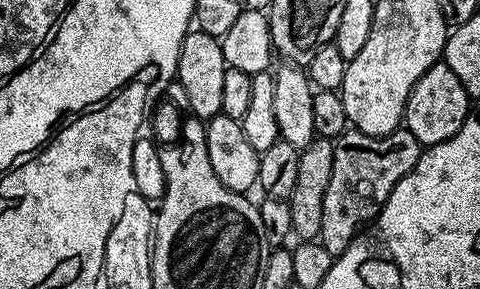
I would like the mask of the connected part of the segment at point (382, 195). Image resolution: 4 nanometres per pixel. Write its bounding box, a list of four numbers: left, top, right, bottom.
[320,128,424,256]

